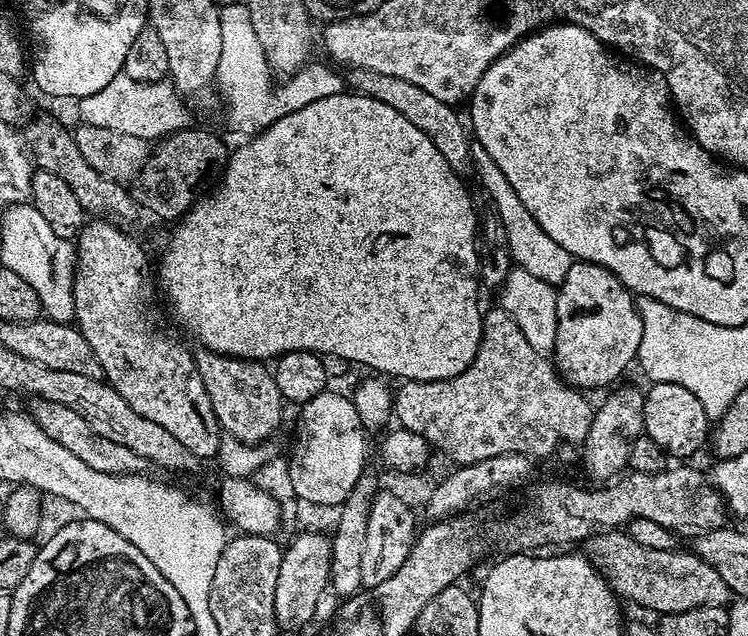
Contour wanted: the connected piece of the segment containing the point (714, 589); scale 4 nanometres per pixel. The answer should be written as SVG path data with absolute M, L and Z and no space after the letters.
M624 530L597 531L587 538L586 546L588 560L621 601L629 600L640 608L653 608L656 614L718 608L729 603L730 593L726 582L722 582L718 570L714 570L714 566L707 564L695 551L675 552L672 548L651 548L627 536Z

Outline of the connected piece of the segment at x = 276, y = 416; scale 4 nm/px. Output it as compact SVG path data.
M208 348L195 353L196 369L210 394L210 406L218 418L221 429L231 439L257 446L268 442L284 416L286 401L278 390L278 382L267 363L243 360L237 356L223 356Z

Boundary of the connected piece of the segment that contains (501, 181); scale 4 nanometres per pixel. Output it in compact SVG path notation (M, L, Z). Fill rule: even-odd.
M483 150L473 151L472 162L476 175L478 174L484 182L484 188L488 191L489 198L492 199L489 200L491 207L496 208L498 218L505 227L506 242L513 265L534 274L534 278L542 278L542 282L550 282L554 286L559 286L574 263L574 257L566 250L562 250L562 246L558 246L558 242L554 242L554 238L550 238L550 234L546 234L546 230L542 230L542 226L538 226L534 214L530 214L530 210L526 210L526 206L522 206L522 198L518 198L518 194L514 194L514 186L510 186L510 182L506 182L506 174L502 174L502 170L498 170L498 166L494 163L494 158L490 158L490 154L486 154Z

